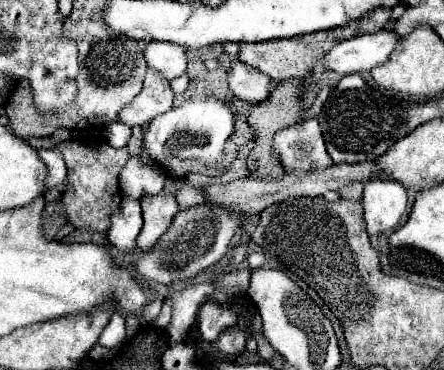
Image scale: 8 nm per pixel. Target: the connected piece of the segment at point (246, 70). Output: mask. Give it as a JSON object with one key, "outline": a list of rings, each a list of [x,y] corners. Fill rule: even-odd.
{"outline":[[[242,62],[232,64],[228,72],[228,84],[234,96],[244,102],[260,104],[270,98],[270,78]]]}

